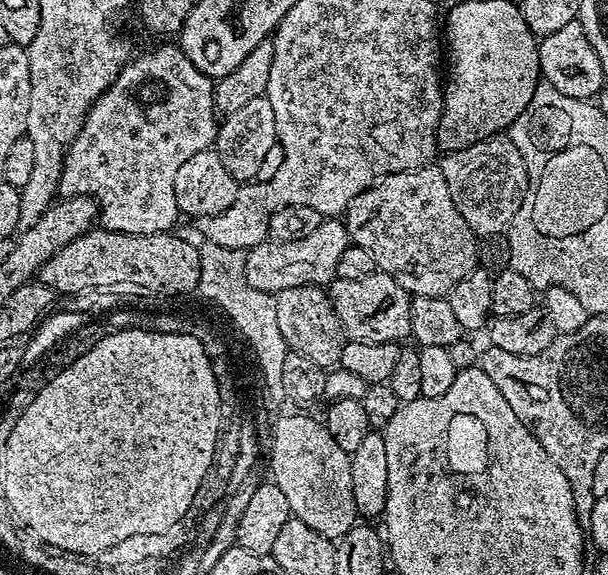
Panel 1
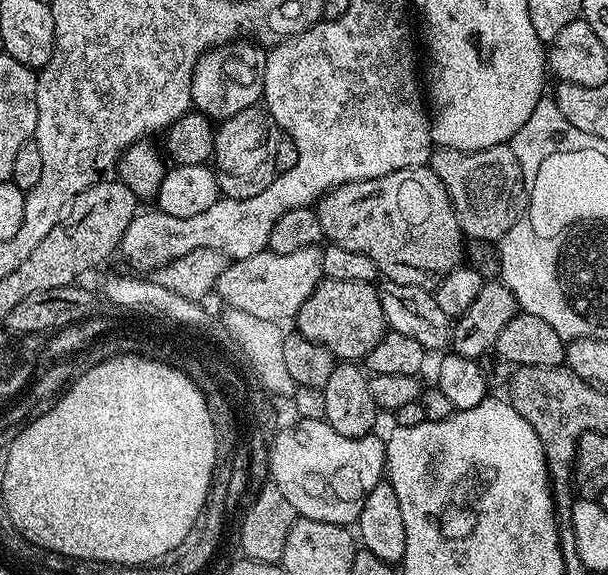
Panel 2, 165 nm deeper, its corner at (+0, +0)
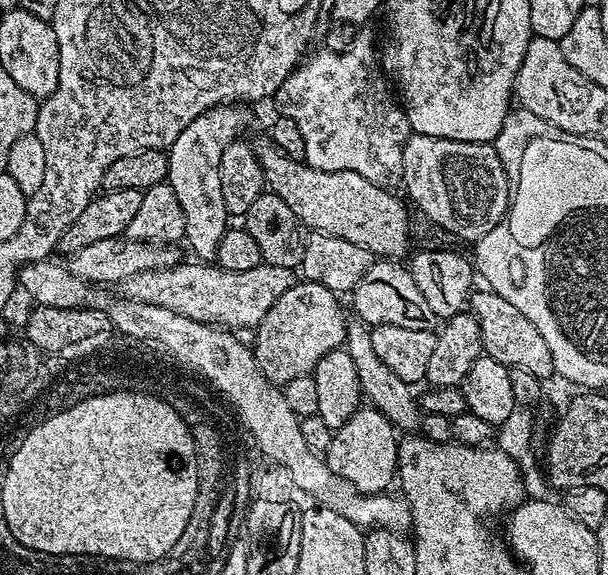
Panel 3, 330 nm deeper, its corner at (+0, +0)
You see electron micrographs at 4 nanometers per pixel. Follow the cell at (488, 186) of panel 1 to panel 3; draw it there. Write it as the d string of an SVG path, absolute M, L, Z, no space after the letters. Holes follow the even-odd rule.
M411 135L404 147L404 171L402 180L408 183L411 203L418 207L438 226L448 233L475 242L505 222L510 207L509 169L496 153L495 143L475 144L461 140L447 140L433 136Z

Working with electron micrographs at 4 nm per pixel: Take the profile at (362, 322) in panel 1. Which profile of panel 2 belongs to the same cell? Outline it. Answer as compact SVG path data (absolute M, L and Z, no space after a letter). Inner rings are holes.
M321 279L294 318L299 335L319 344L344 362L365 359L386 331L377 289L369 281Z

